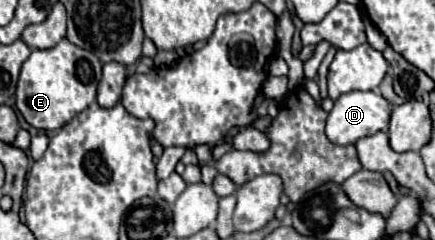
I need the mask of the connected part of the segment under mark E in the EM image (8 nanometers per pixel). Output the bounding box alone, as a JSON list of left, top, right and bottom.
[16,38,102,130]

